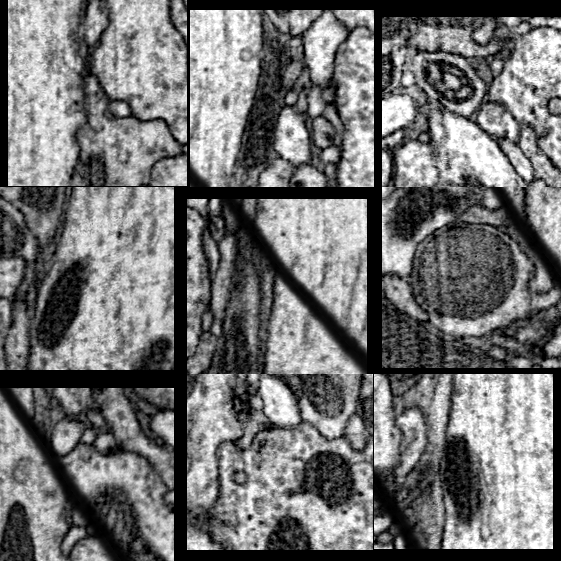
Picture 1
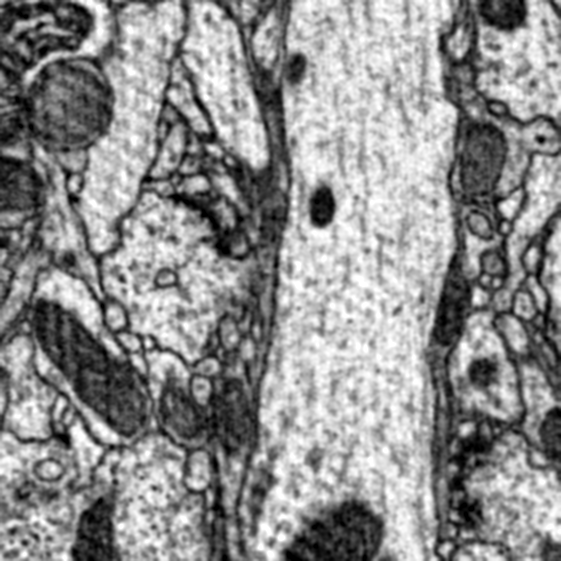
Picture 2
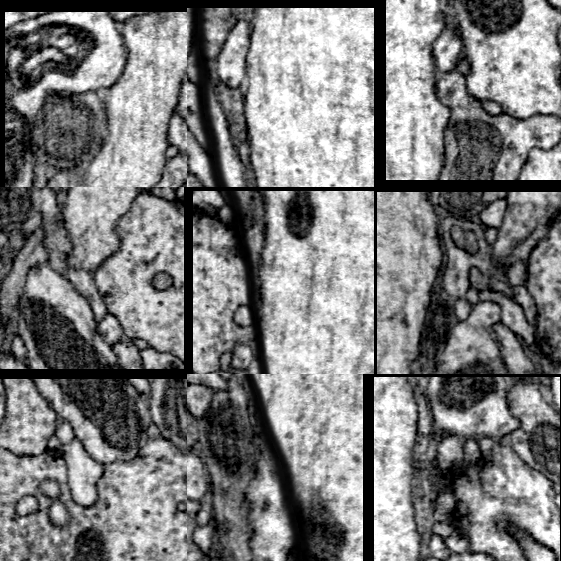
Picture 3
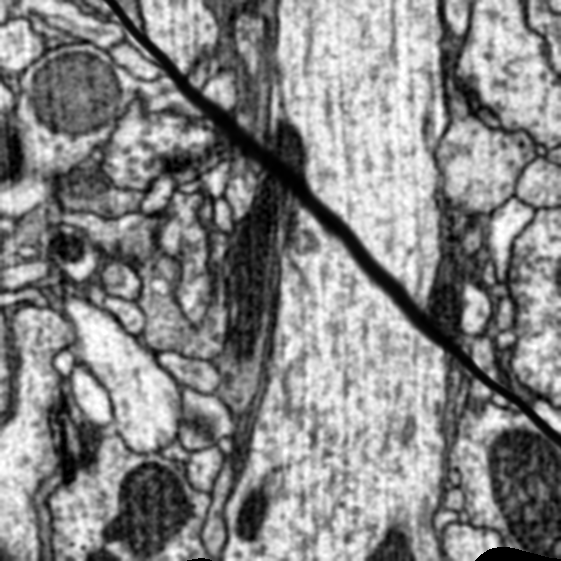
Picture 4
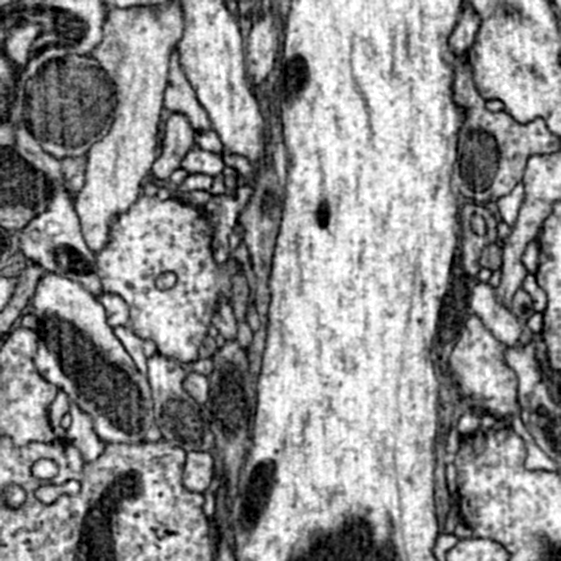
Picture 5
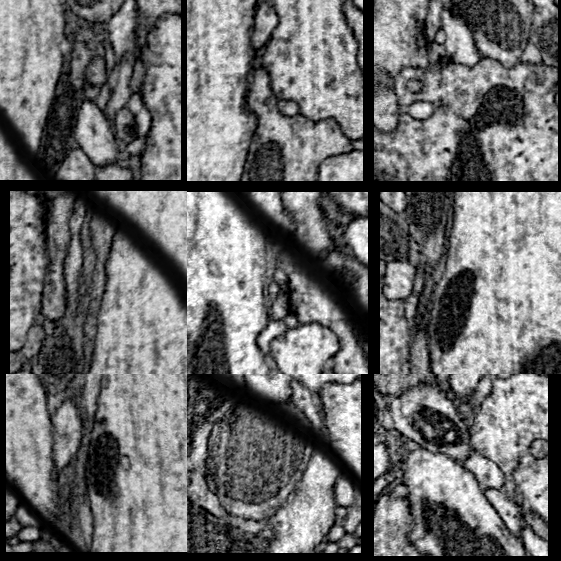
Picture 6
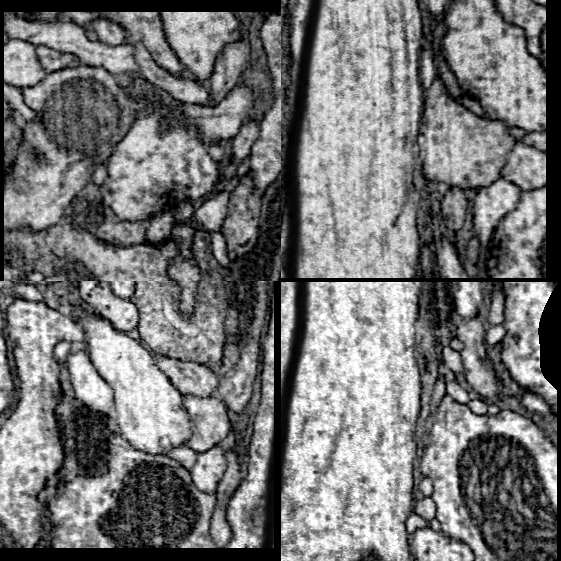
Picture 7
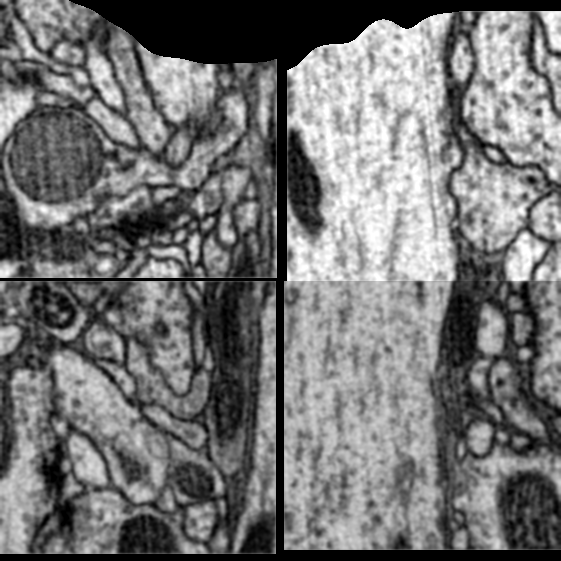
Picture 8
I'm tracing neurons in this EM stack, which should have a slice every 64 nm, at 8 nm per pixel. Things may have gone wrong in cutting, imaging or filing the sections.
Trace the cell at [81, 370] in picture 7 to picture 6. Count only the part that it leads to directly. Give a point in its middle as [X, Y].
[459, 45]

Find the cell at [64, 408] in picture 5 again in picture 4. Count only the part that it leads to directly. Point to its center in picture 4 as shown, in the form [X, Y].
[64, 362]

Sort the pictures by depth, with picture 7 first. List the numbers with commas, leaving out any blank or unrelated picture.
7, 4, 8, 1, 6, 5, 2, 3

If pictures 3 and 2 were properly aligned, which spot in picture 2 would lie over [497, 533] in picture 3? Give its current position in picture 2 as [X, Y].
[509, 524]

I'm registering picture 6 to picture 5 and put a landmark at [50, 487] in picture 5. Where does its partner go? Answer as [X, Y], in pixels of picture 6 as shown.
[424, 103]

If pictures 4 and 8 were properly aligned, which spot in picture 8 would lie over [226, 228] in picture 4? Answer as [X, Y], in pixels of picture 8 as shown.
[202, 291]

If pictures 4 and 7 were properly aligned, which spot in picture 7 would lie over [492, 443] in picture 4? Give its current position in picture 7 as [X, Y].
[467, 452]

